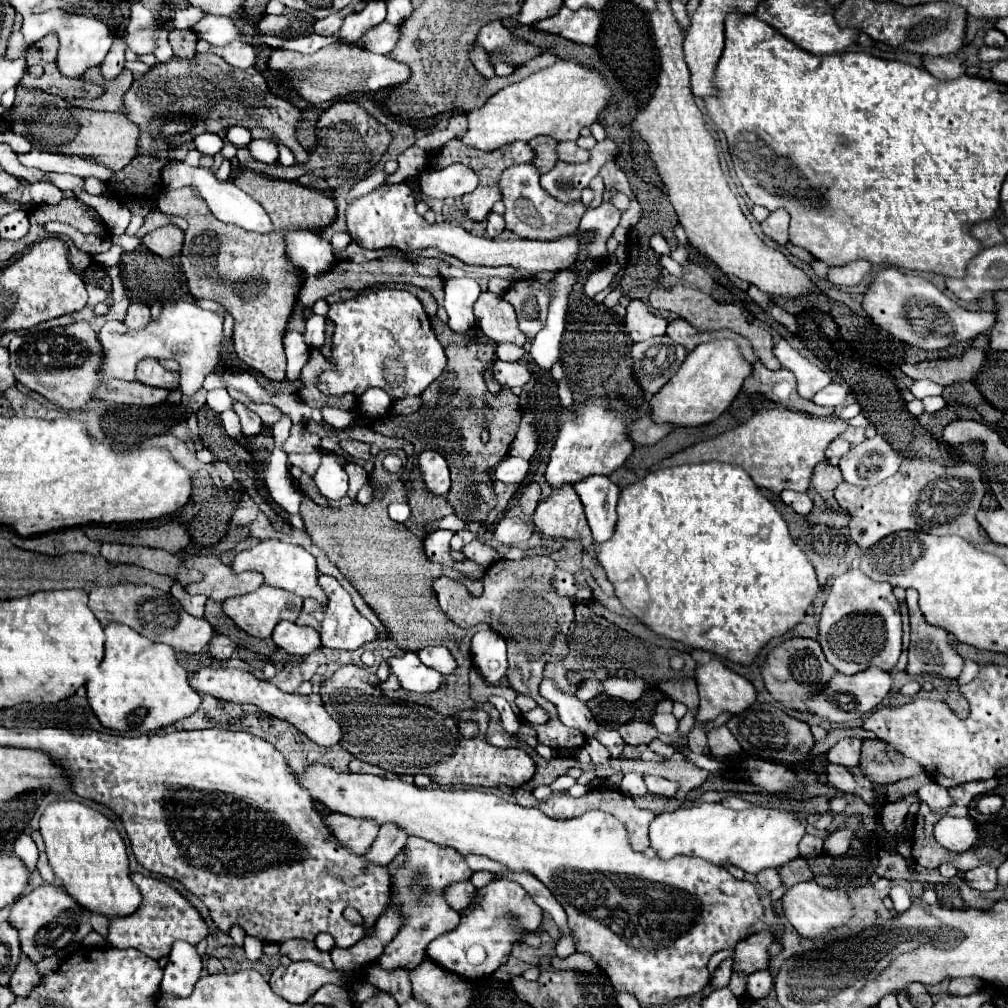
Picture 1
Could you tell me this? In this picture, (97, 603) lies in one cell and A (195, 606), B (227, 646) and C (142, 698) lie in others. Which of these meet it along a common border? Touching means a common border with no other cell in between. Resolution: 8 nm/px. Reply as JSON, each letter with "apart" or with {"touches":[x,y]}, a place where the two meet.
{"A":{"touches":[183,607]},"B":{"touches":[209,641]},"C":{"touches":[141,634]}}

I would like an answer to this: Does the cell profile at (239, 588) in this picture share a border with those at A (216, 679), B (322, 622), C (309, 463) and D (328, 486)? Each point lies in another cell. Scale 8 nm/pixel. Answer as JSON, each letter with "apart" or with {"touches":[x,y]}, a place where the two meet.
{"A":"apart","B":"apart","C":"apart","D":"apart"}

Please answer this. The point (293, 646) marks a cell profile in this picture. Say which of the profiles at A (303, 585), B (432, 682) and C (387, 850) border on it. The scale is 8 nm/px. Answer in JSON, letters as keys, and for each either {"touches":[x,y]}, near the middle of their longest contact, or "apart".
{"A":"apart","B":"apart","C":"apart"}

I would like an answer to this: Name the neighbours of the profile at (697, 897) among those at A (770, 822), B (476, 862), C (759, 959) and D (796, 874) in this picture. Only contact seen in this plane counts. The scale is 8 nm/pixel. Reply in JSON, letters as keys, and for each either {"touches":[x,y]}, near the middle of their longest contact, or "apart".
{"A":{"touches":[691,856]},"B":{"touches":[488,858]},"C":{"touches":[739,941]},"D":"apart"}

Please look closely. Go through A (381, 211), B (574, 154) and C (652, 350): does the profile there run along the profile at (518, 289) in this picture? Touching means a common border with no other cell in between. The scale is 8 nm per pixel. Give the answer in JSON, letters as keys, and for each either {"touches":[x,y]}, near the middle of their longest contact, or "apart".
{"A":{"touches":[523,277]},"B":"apart","C":"apart"}

